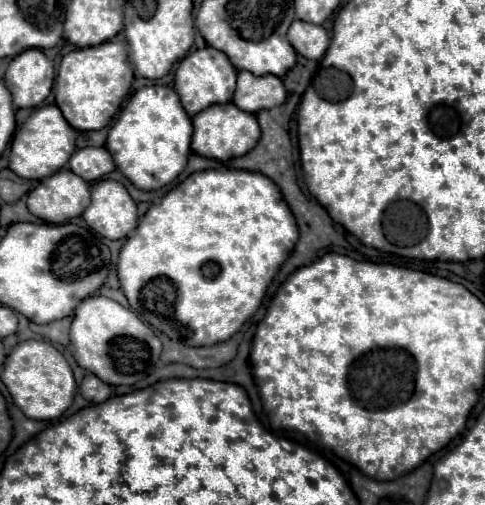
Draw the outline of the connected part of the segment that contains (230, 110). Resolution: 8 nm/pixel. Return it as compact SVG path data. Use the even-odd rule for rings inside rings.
M233 103L213 105L213 107L207 107L205 111L197 113L193 117L193 129L195 131L193 131L191 149L197 155L209 157L209 159L219 159L219 161L227 161L227 159L241 157L241 155L249 153L261 137L261 129L259 129L259 123L257 123L255 115L247 113L247 111L241 111Z

